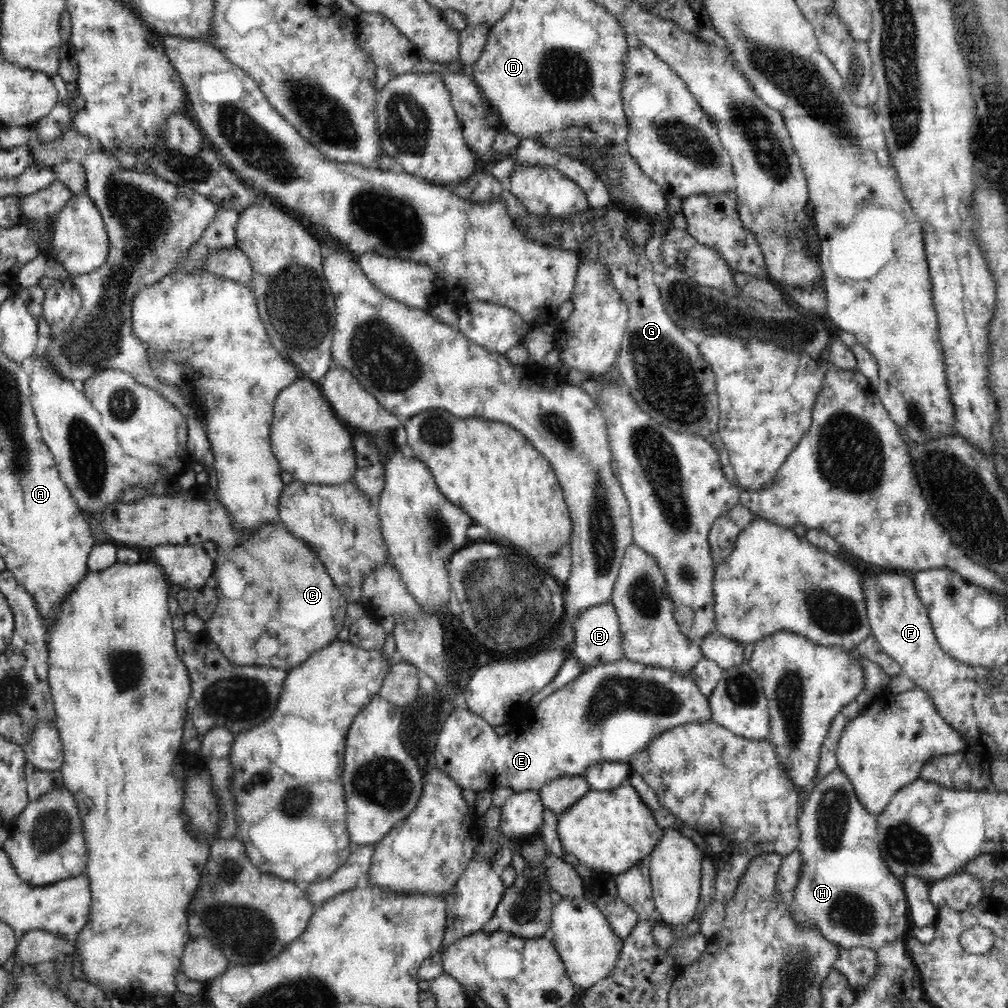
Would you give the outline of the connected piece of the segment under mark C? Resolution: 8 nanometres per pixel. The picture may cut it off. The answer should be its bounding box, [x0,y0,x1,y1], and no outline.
[97,486,348,671]

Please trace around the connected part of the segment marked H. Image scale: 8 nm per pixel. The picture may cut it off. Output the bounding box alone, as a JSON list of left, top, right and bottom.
[788,767,909,951]

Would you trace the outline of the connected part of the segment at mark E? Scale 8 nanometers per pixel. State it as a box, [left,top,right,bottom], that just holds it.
[434,657,711,792]

